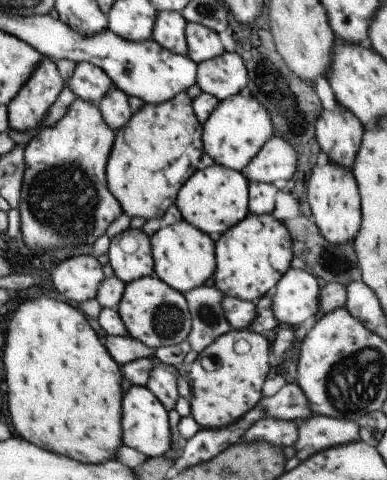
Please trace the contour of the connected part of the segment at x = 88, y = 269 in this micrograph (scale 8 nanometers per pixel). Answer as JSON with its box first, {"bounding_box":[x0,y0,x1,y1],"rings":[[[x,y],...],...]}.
{"bounding_box":[47,251,104,304],"rings":[[[86,251],[57,264],[47,263],[54,287],[69,303],[80,304],[84,300],[96,298],[98,286],[104,279],[102,267],[97,258],[86,254]]]}

